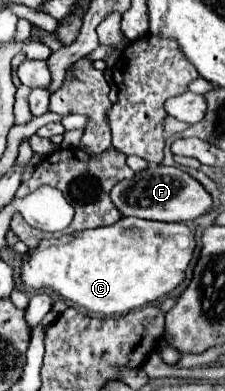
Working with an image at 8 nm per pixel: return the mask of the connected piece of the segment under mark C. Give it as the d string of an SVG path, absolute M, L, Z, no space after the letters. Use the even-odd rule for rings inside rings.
M122 217L114 225L84 229L60 239L42 239L20 259L20 287L24 293L54 293L92 313L122 315L154 303L184 281L186 267L196 247L194 233L184 223L160 223L138 217Z

